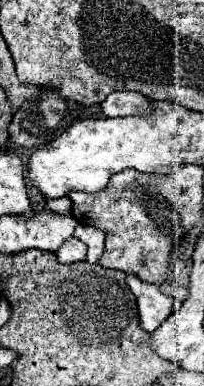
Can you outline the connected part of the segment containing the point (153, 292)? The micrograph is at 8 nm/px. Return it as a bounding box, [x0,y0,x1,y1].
[127,274,177,332]

